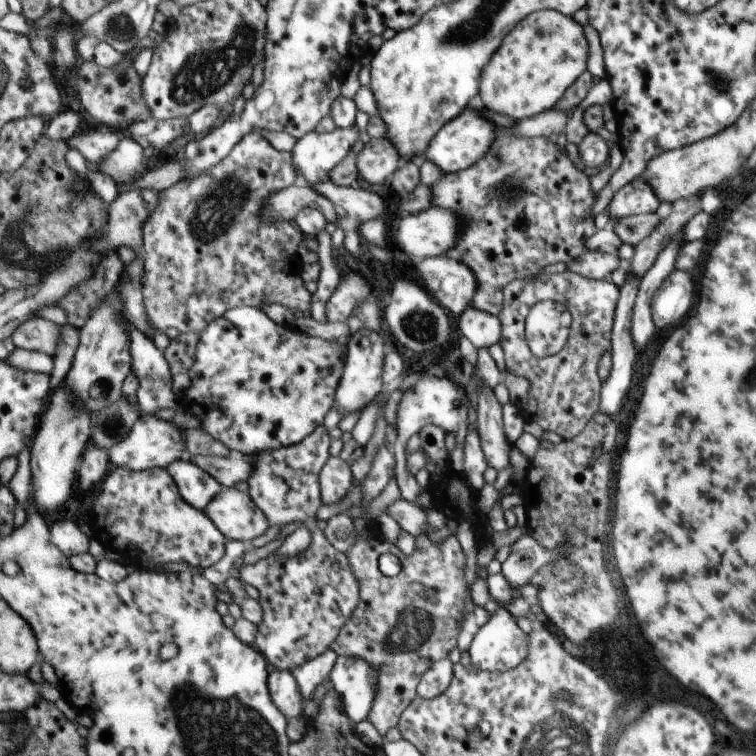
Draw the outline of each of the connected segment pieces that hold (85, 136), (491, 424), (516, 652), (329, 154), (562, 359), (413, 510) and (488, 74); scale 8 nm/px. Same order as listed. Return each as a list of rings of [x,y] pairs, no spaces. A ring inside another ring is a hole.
[[[89,130],[77,133],[76,136],[70,138],[67,142],[71,148],[81,151],[81,154],[92,163],[100,163],[108,154],[112,156],[116,152],[116,148],[122,144],[122,136],[118,131],[114,130]]]
[[[476,386],[478,389],[478,436],[482,452],[489,467],[498,473],[506,470],[510,464],[510,452],[513,444],[508,442],[504,432],[503,406],[498,403],[494,392],[486,386]]]
[[[499,607],[490,621],[476,632],[468,652],[473,667],[488,672],[505,672],[525,661],[529,654],[529,634],[521,630],[506,608]]]
[[[337,127],[326,133],[314,131],[298,139],[291,152],[298,174],[302,174],[311,186],[329,180],[330,170],[354,150],[360,136],[359,127]]]
[[[542,271],[538,276],[532,278],[518,279],[512,282],[505,289],[505,309],[498,315],[501,322],[501,341],[499,344],[503,348],[505,355],[505,366],[508,373],[516,376],[524,376],[530,382],[530,394],[528,401],[522,408],[524,420],[536,422],[544,431],[554,431],[564,440],[570,440],[583,433],[585,426],[596,416],[601,405],[602,382],[597,374],[598,360],[604,352],[611,350],[613,321],[617,310],[618,288],[612,284],[610,279],[588,279],[576,274],[574,271],[565,271],[562,274],[547,275]],[[520,300],[520,304],[528,304],[532,308],[539,302],[553,300],[566,305],[566,309],[572,315],[572,326],[568,343],[558,354],[538,359],[528,350],[526,338],[524,338],[524,320],[526,318],[516,318],[516,312],[510,310],[512,302]]]
[[[400,498],[392,502],[386,512],[400,525],[402,531],[406,531],[415,538],[420,534],[428,535],[431,532],[430,526],[426,524],[426,509],[414,503]]]
[[[540,10],[532,13],[516,26],[516,30],[510,30],[510,38],[504,39],[498,50],[492,54],[490,62],[484,66],[478,84],[477,103],[488,111],[510,116],[515,120],[545,113],[546,110],[553,109],[570,86],[573,86],[574,82],[587,71],[586,62],[588,62],[588,40],[584,36],[584,28],[573,16],[560,14],[556,10]]]

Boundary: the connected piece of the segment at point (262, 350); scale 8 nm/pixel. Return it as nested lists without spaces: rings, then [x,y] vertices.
[[[237,307],[218,318],[202,333],[196,364],[189,373],[192,383],[187,398],[190,394],[194,398],[196,392],[196,400],[204,400],[202,404],[192,406],[195,416],[202,416],[199,419],[202,430],[209,431],[231,451],[255,459],[266,450],[298,445],[320,424],[324,424],[324,416],[334,403],[334,392],[340,388],[338,382],[341,382],[342,366],[345,364],[342,360],[344,352],[347,352],[347,337],[313,337],[297,327],[273,322],[260,308]]]

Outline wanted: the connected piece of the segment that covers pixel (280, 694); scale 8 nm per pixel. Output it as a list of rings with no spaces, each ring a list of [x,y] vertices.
[[[273,669],[269,677],[269,693],[286,718],[299,718],[303,714],[302,694],[294,676],[288,671]]]

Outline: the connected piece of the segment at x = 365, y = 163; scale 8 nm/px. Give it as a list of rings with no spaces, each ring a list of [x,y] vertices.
[[[371,138],[358,154],[359,174],[368,184],[383,184],[399,168],[400,158],[394,142],[388,138]]]

